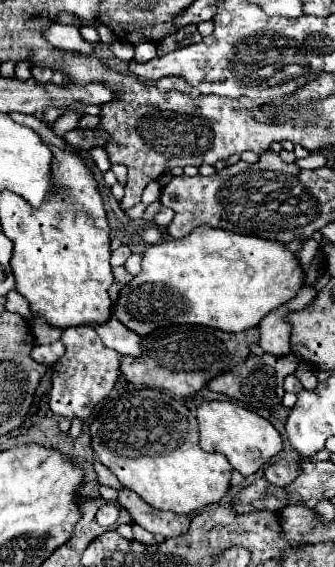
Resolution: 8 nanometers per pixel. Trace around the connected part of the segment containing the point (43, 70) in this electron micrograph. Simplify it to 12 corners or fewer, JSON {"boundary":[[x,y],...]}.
{"boundary":[[35,66],[33,78],[37,82],[61,84],[65,76],[61,70],[49,66]]}

